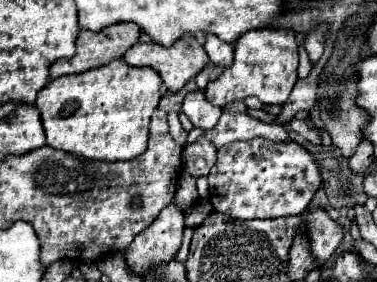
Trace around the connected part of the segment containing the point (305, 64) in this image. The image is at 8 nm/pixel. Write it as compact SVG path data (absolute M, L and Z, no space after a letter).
M300 40L300 78L306 78L312 68L312 62L308 58L308 52L304 48L304 40Z

